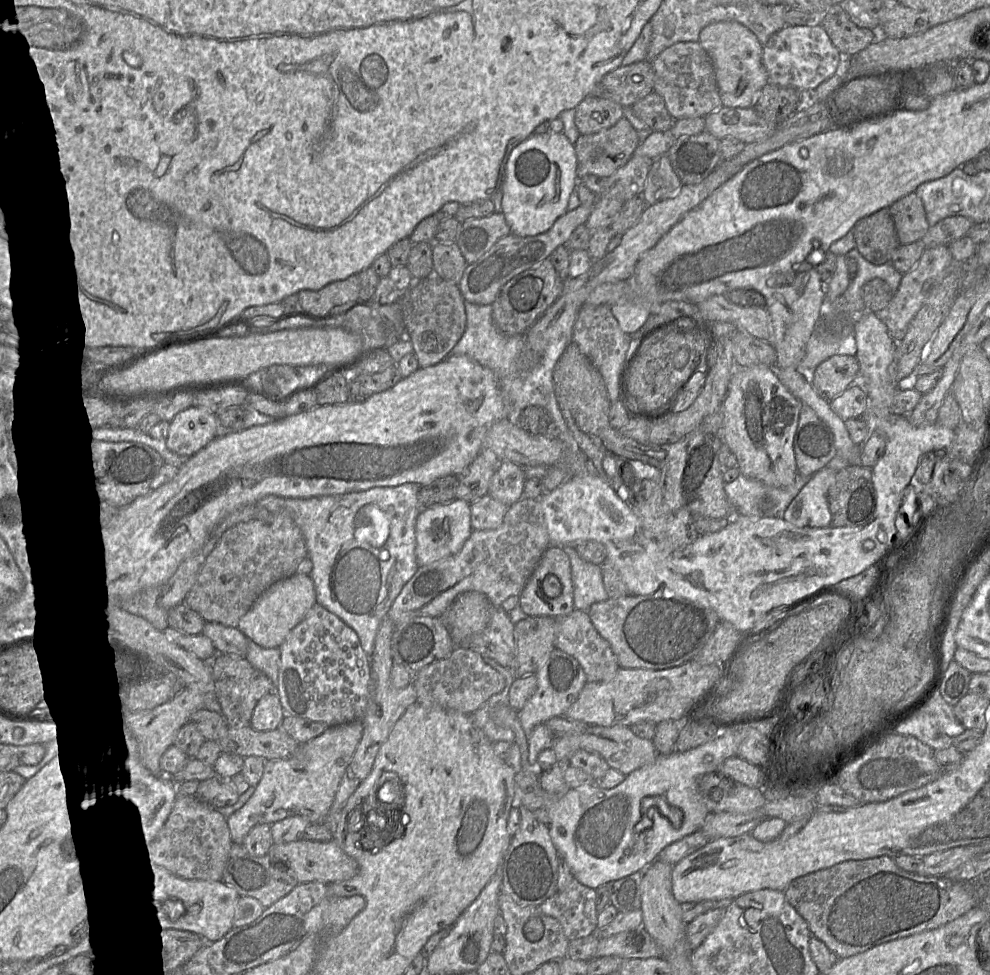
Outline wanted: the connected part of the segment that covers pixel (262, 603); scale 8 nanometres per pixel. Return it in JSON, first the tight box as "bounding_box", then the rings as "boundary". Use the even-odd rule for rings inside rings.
{"bounding_box":[239,573,316,648],"boundary":[[[295,573],[268,587],[239,622],[239,630],[264,648],[280,647],[290,631],[299,624],[316,603],[314,583],[310,575]]]}

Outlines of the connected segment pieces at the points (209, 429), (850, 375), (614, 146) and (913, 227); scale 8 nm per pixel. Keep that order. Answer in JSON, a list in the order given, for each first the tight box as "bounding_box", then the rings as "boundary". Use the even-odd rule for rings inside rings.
[{"bounding_box":[166,406,220,457],"boundary":[[[191,406],[170,421],[166,446],[180,456],[190,457],[211,442],[220,431],[216,414],[207,408]]]},{"bounding_box":[812,355,859,403],"boundary":[[[834,355],[815,369],[812,386],[821,398],[830,403],[854,383],[859,370],[855,356]]]},{"bounding_box":[574,117,639,181],"boundary":[[[622,117],[615,125],[594,134],[580,134],[574,144],[577,157],[578,181],[586,175],[608,178],[628,162],[639,145],[637,131]]]},{"bounding_box":[890,192,930,245],"boundary":[[[912,192],[897,200],[890,207],[900,245],[919,241],[930,225],[921,198]]]}]

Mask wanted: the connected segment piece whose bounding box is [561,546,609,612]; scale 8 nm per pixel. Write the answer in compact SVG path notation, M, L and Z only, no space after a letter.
M574 546L561 547L569 556L574 586L574 607L588 612L591 605L609 598L600 565L584 561Z

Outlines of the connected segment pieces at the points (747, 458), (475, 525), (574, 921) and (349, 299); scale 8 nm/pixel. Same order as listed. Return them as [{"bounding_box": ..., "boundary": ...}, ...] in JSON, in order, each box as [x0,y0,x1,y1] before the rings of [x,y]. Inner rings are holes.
[{"bounding_box":[722,364,801,488],"boundary":[[[758,364],[736,368],[735,365],[723,402],[722,443],[736,456],[741,474],[776,488],[795,482],[794,437],[801,404],[771,367]]]},{"bounding_box":[470,493,509,529],"boundary":[[[487,493],[470,505],[472,529],[497,529],[502,524],[509,507]]]},{"bounding_box":[538,878,598,941],"boundary":[[[575,878],[566,889],[557,891],[538,908],[559,921],[569,941],[596,934],[598,930],[596,889],[581,884]]]},{"bounding_box":[297,274,359,316],"boundary":[[[358,274],[327,284],[318,291],[301,290],[297,293],[301,310],[325,316],[341,306],[355,305],[359,301]]]}]

